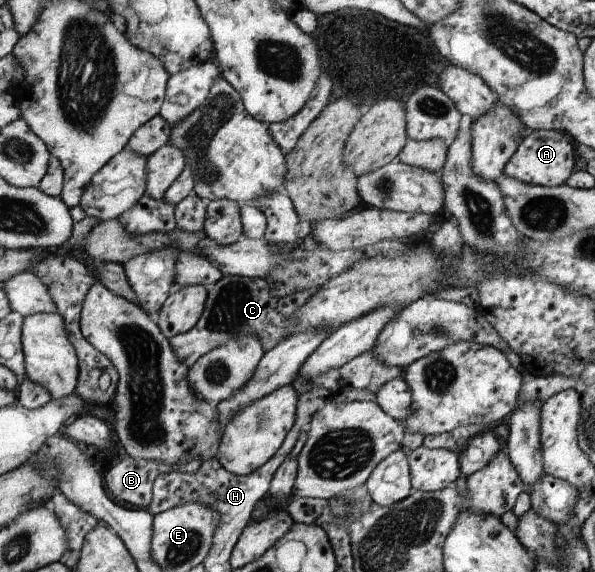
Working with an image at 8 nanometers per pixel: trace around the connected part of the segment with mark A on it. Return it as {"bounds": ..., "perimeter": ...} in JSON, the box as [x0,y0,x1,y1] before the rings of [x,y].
{"bounds":[505,130,577,186],"perimeter":[[[536,130],[526,137],[520,144],[512,160],[508,162],[505,176],[512,176],[516,180],[528,182],[528,184],[540,184],[540,186],[562,186],[574,173],[576,166],[577,145],[572,138],[559,130]]]}

